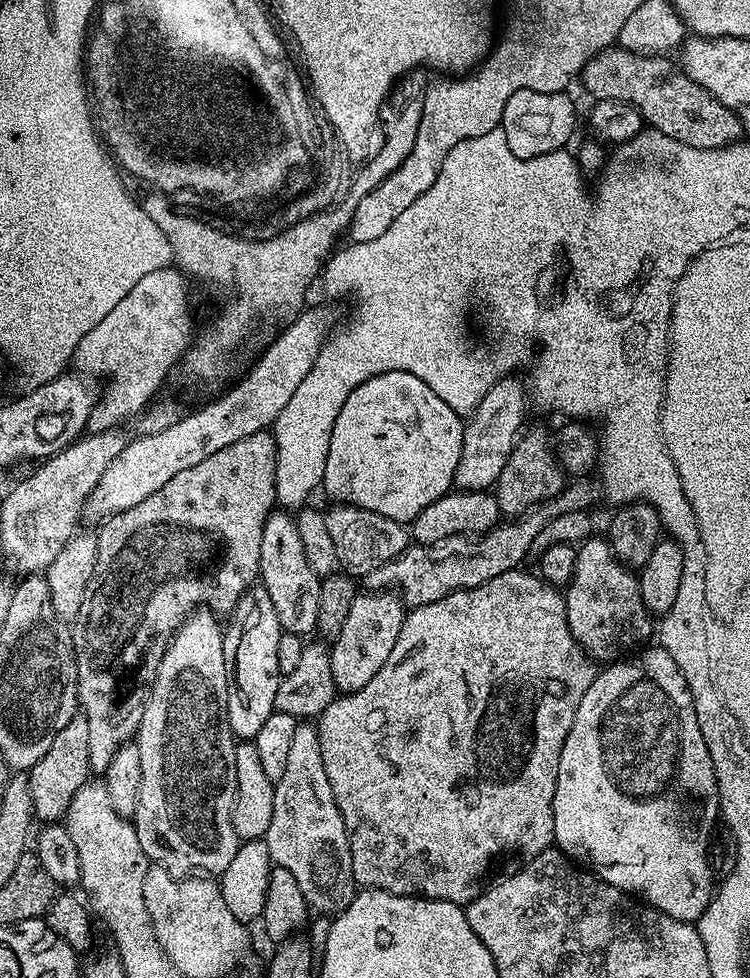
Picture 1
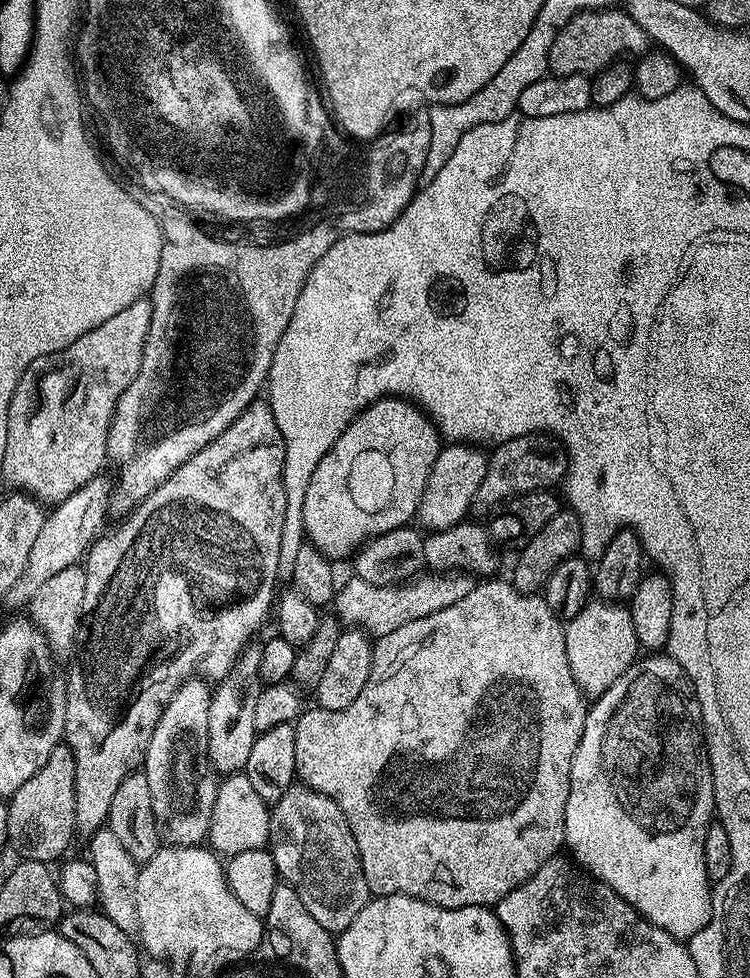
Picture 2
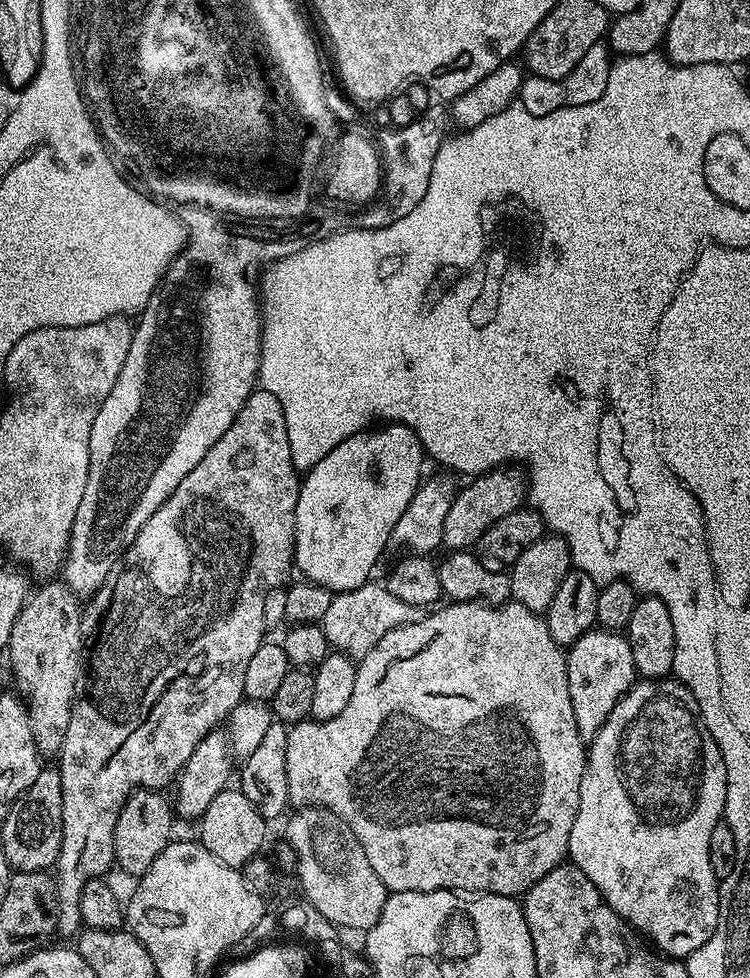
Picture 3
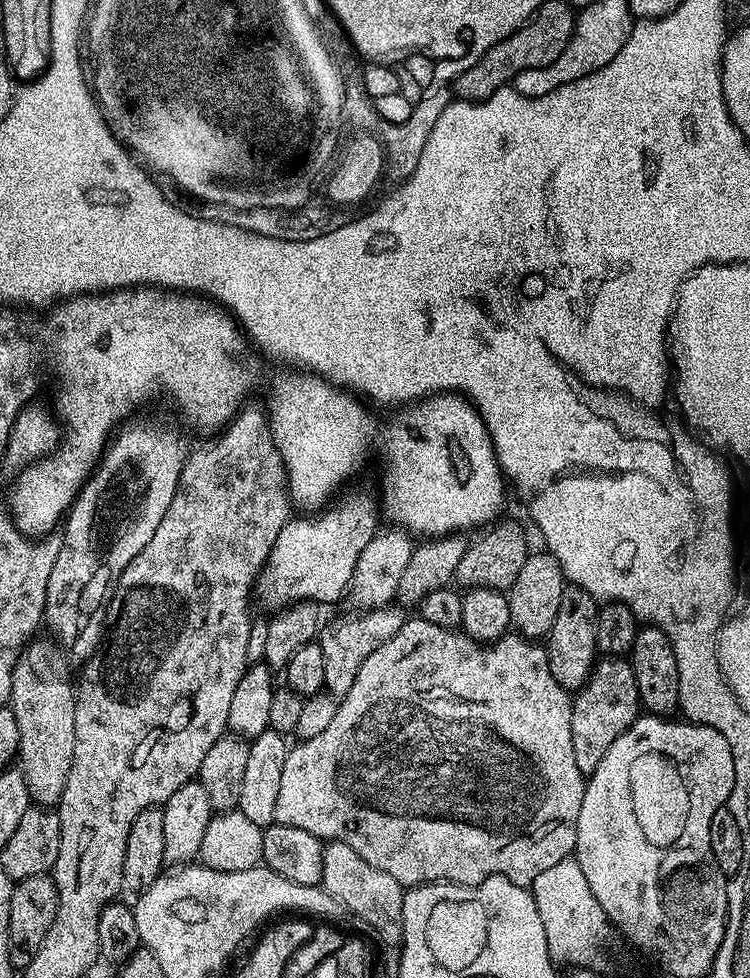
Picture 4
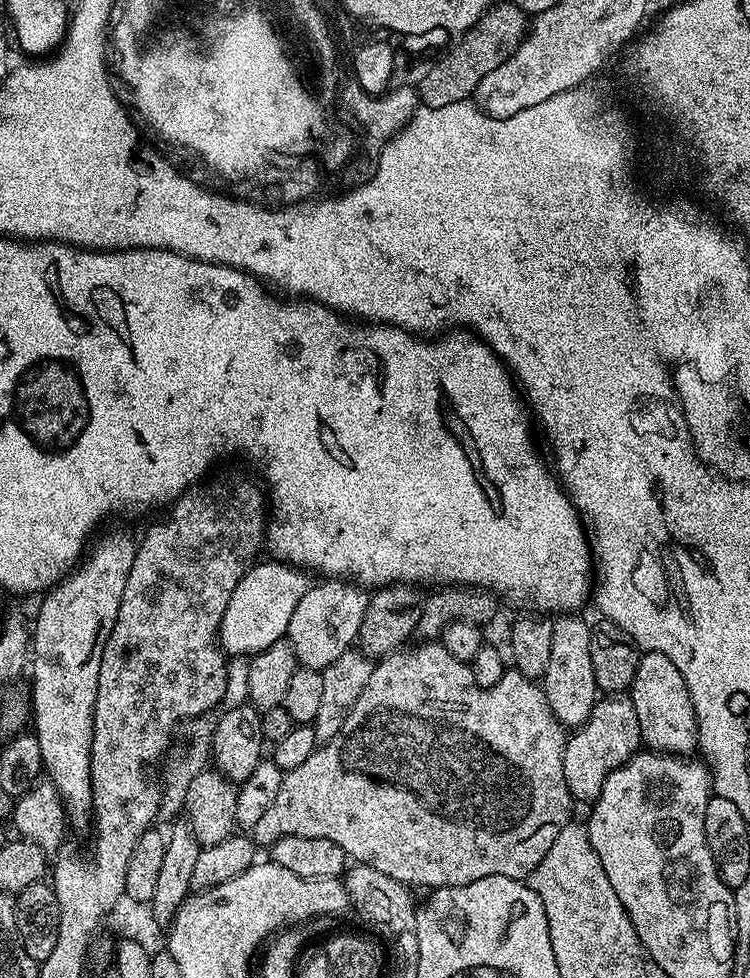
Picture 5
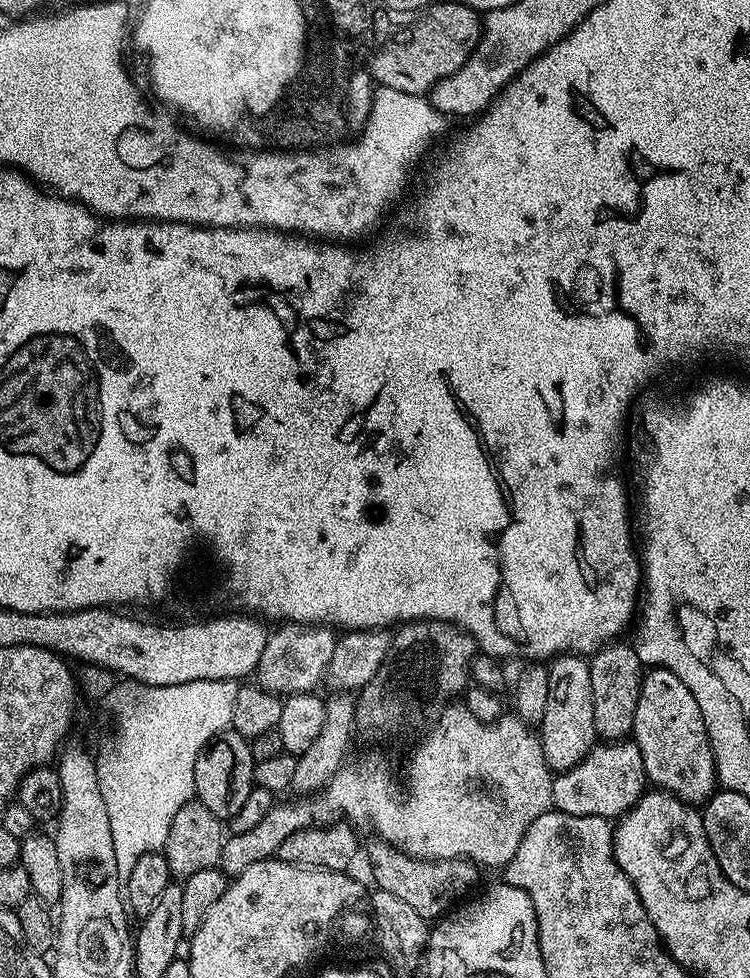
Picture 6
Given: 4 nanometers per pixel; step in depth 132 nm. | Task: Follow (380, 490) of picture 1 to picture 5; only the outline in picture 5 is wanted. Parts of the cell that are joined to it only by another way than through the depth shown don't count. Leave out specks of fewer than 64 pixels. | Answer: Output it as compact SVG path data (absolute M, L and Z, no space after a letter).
M257 562L234 586L234 594L230 594L230 606L226 606L226 614L222 616L218 643L229 657L254 657L262 650L281 643L287 637L290 618L298 602L302 602L302 594L310 587L310 580L301 569L292 567L287 562Z

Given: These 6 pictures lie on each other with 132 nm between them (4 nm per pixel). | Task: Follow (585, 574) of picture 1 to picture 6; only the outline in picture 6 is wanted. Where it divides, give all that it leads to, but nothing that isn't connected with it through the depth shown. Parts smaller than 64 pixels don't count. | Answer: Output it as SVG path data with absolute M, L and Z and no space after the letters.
M625 738L600 742L588 751L582 762L570 770L553 775L552 808L571 816L597 816L615 822L644 797L648 775L642 766L642 750L635 740Z

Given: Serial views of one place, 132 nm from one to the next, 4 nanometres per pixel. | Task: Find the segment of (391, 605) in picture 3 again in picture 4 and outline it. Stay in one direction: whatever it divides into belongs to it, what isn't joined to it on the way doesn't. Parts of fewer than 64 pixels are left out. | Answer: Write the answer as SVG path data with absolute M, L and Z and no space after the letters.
M400 606L370 608L361 611L359 614L352 614L356 616L348 616L345 620L340 620L337 624L330 625L329 628L327 625L319 633L318 642L322 646L322 659L326 669L324 687L329 696L339 698L350 694L350 686L354 686L354 678L358 678L358 670L362 670L362 662L366 662L366 658L370 658L370 654L374 654L374 650L378 650L378 646L385 644L404 625L406 613L403 611L405 612L405 609Z

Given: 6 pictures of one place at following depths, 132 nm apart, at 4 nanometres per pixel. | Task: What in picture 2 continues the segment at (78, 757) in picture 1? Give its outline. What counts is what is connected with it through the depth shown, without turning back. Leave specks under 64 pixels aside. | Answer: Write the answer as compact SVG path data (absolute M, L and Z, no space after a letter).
M58 743L54 750L50 750L50 758L46 758L42 770L18 786L16 793L7 801L7 806L7 843L12 844L20 860L37 860L48 864L52 860L59 861L65 855L63 852L72 844L72 835L78 832L74 810L74 754L67 743Z

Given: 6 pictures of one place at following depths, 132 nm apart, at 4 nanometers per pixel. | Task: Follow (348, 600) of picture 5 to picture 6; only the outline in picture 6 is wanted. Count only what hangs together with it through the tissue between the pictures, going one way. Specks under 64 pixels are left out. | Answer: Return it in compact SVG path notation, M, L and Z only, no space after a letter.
M291 622L281 623L277 628L280 628L277 632L272 630L268 633L266 650L262 650L262 658L258 658L254 673L255 683L281 698L319 689L324 672L330 666L330 658L334 655L337 633L328 626Z

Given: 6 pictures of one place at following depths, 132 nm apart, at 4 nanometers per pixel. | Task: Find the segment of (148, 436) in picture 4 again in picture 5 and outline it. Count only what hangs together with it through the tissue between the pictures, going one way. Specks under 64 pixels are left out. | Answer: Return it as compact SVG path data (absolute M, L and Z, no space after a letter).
M108 532L96 545L91 545L86 558L43 597L40 609L36 612L36 625L30 628L30 672L32 668L32 708L30 704L30 724L34 729L34 735L38 738L38 746L42 750L42 762L44 772L51 784L56 787L60 795L60 801L64 804L64 818L69 825L76 828L84 828L93 823L92 819L92 779L90 778L90 754L92 753L92 731L94 730L94 702L98 698L98 670L102 670L102 650L110 638L110 630L114 630L114 622L118 618L118 606L122 606L122 590L126 590L126 578L130 574L130 566L134 566L137 541L131 540L124 532Z

